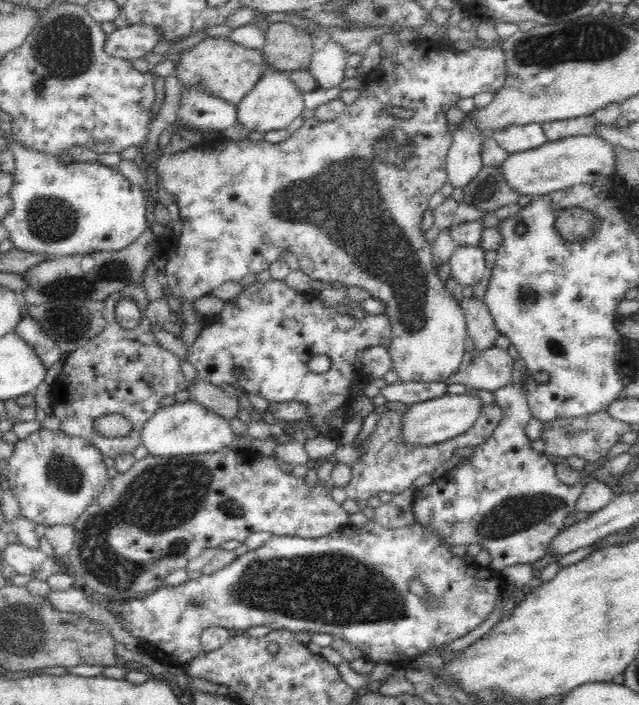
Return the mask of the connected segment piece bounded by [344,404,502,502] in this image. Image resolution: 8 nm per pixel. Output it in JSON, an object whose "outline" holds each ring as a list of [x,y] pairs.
{"outline":[[[497,404],[493,406],[482,405],[478,420],[472,428],[466,430],[462,438],[456,436],[451,440],[440,442],[433,446],[406,443],[406,439],[402,439],[404,417],[405,412],[401,410],[387,409],[380,413],[376,429],[363,442],[361,448],[363,452],[360,454],[360,458],[354,464],[348,465],[351,474],[350,480],[344,486],[346,498],[352,498],[352,500],[360,502],[360,500],[368,500],[377,496],[381,492],[393,495],[402,494],[404,490],[412,487],[418,477],[423,474],[432,476],[435,468],[448,461],[456,450],[483,444],[498,427],[498,423],[502,418],[502,411],[500,411]]]}

